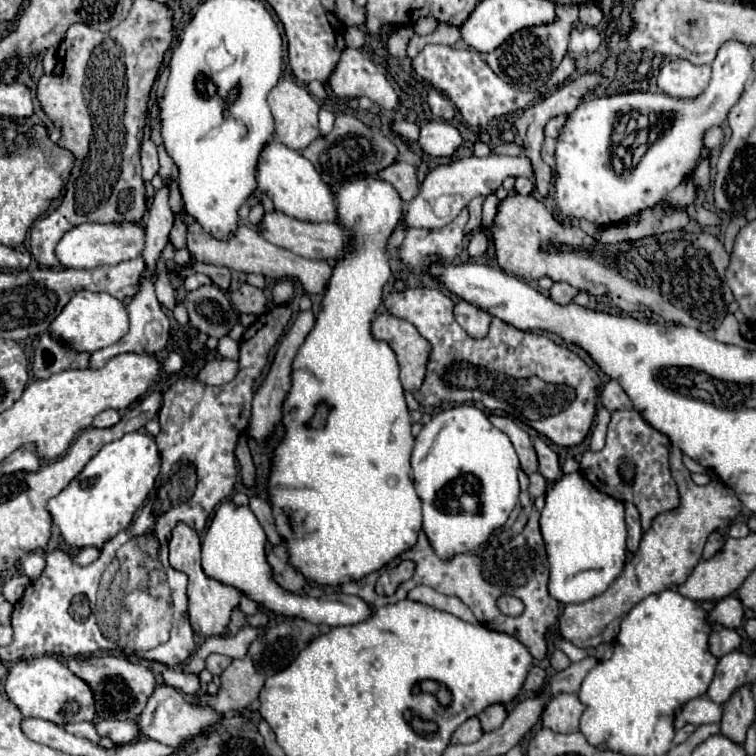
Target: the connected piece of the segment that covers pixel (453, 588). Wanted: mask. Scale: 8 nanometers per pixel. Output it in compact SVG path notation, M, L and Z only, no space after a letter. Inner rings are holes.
M538 497L534 501L534 509L532 515L528 519L528 525L524 527L522 535L516 535L514 539L510 539L508 543L496 547L496 549L486 549L484 557L474 555L474 553L466 553L466 555L456 555L452 561L440 561L426 535L420 531L418 533L418 543L404 551L400 557L392 559L388 563L388 569L396 567L400 559L412 559L416 561L416 573L410 581L402 583L398 587L398 591L392 597L380 597L374 591L374 583L378 579L380 573L372 573L360 581L352 581L352 583L344 583L342 585L342 593L346 595L356 595L362 601L366 601L370 607L382 607L388 605L392 601L404 599L408 591L412 591L418 585L428 585L432 589L436 589L438 593L444 595L456 595L458 599L462 599L478 617L478 621L482 625L486 625L488 629L494 631L502 631L508 633L516 639L520 639L520 643L524 643L524 647L528 647L530 655L534 659L544 659L548 655L548 641L546 641L546 631L556 623L558 613L560 613L560 605L556 599L552 599L548 595L548 567L546 567L546 551L542 545L542 535L540 535L540 527L538 527L538 519L540 519L540 511L544 507L544 497ZM534 543L534 545L530 545ZM538 543L538 545L536 545ZM502 593L510 593L516 595L524 601L524 613L518 617L506 617L496 609L496 599ZM378 601L378 603L376 603Z

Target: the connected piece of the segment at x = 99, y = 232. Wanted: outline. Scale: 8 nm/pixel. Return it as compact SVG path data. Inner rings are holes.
M82 223L72 227L56 247L56 257L64 267L94 269L134 259L144 251L144 227L140 223Z

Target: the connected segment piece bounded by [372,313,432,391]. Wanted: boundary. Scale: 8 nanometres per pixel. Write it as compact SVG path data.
M380 313L372 323L372 335L386 341L400 363L400 381L406 391L416 391L426 373L432 345L406 319Z

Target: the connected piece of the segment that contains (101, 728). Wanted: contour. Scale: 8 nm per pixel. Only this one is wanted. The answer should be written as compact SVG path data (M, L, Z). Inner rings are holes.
M108 719L108 721L96 721L94 727L96 727L100 737L110 737L116 745L124 745L124 743L130 743L130 741L140 737L140 731L132 721Z

